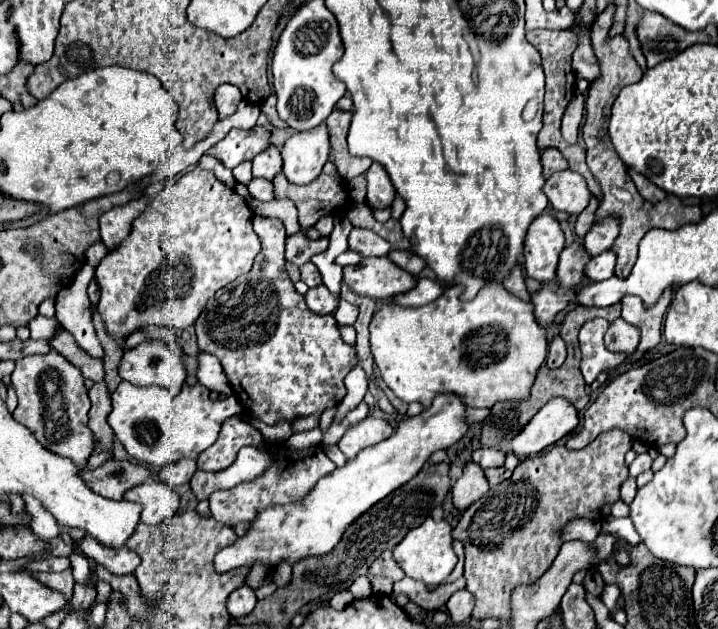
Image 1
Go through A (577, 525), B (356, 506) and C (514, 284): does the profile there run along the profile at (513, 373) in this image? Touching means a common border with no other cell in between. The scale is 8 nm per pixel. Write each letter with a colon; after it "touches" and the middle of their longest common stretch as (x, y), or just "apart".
A: apart
B: touches (450, 393)
C: touches (515, 295)

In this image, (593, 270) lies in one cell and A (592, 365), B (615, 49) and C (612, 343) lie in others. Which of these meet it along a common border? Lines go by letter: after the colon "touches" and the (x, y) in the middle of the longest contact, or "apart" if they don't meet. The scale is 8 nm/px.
A: apart
B: touches (615, 260)
C: apart

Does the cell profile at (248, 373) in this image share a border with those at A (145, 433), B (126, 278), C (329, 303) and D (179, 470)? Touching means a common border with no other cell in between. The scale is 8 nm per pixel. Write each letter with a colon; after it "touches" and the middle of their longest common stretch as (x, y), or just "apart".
A: touches (239, 400)
B: touches (238, 275)
C: touches (311, 309)
D: apart

